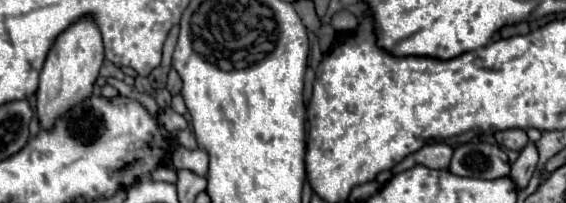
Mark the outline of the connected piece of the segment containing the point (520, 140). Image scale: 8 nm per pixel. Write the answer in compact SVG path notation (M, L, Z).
M509 129L509 131L497 131L495 133L495 141L505 147L505 149L513 149L513 151L521 151L529 139L525 135L523 129Z

